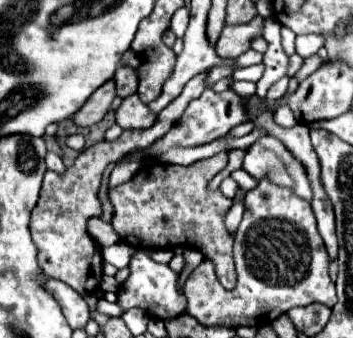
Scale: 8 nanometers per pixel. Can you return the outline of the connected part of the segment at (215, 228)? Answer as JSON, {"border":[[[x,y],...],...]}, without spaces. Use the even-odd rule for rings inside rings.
{"border":[[[227,153],[211,159],[197,161],[191,167],[153,163],[145,165],[141,173],[133,175],[127,183],[111,189],[111,203],[115,207],[113,229],[119,237],[133,247],[177,247],[189,245],[213,261],[217,279],[225,289],[235,287],[235,263],[231,255],[233,235],[225,229],[225,213],[231,209],[233,199],[227,199],[219,189],[211,191],[209,181],[227,165]]]}

